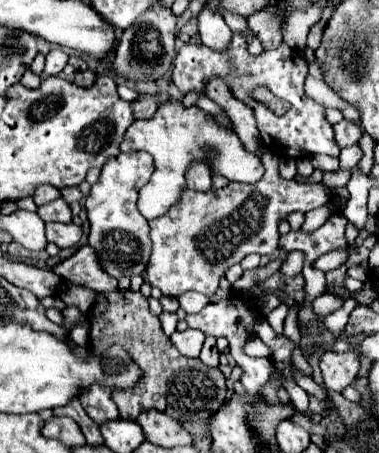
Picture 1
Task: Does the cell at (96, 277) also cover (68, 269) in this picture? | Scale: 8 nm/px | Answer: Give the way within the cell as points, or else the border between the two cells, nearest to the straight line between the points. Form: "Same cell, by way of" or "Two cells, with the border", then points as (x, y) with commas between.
Same cell, by way of (86, 278)

